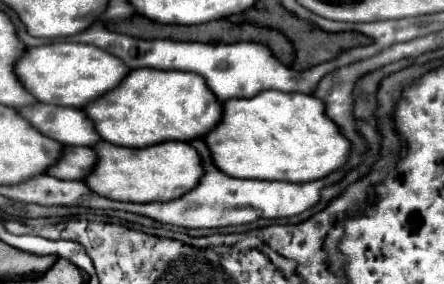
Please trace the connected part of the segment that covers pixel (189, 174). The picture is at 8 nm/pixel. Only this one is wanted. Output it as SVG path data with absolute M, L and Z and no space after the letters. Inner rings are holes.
M110 142L94 146L98 162L92 174L84 180L90 188L106 198L120 202L152 202L148 198L176 200L182 192L190 192L198 180L202 180L202 158L190 144L154 144L150 148L124 148Z

